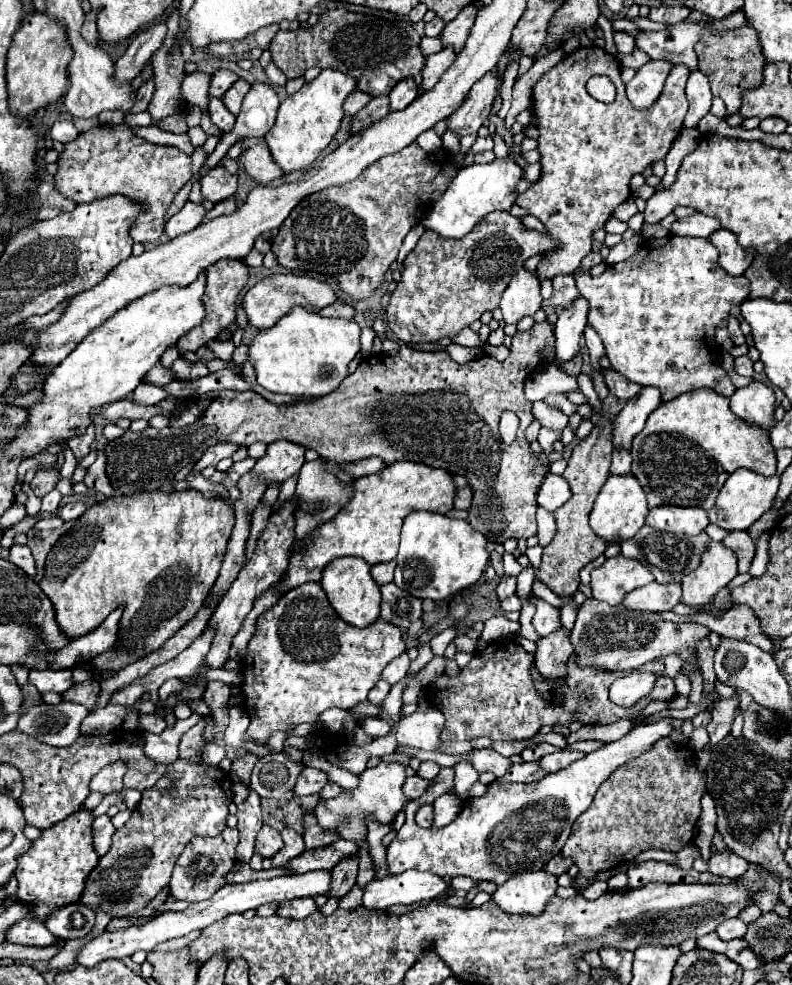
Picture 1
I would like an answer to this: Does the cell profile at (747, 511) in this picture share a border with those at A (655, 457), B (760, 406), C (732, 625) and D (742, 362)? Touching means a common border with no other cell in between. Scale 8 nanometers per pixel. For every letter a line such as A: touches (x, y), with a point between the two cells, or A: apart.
A: touches (732, 473)
B: apart
C: apart
D: apart

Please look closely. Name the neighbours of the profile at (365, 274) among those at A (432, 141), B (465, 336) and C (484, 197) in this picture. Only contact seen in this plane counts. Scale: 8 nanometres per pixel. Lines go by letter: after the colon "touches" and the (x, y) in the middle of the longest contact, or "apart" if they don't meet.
A: touches (427, 151)
B: apart
C: touches (451, 179)

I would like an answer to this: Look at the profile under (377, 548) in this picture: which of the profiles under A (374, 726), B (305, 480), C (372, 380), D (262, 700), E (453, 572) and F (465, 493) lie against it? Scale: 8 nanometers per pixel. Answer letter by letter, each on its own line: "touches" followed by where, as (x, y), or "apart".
A: apart
B: touches (334, 514)
C: touches (423, 463)
D: touches (299, 585)
E: touches (404, 520)
F: touches (454, 497)

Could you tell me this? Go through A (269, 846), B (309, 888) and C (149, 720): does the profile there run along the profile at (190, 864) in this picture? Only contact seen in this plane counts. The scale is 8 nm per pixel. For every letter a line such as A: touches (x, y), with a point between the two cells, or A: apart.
A: apart
B: touches (211, 895)
C: apart

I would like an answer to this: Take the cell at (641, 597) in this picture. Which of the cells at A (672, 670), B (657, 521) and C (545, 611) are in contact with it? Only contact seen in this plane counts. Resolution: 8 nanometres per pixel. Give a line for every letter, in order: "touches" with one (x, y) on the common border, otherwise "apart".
A: apart
B: apart
C: apart

